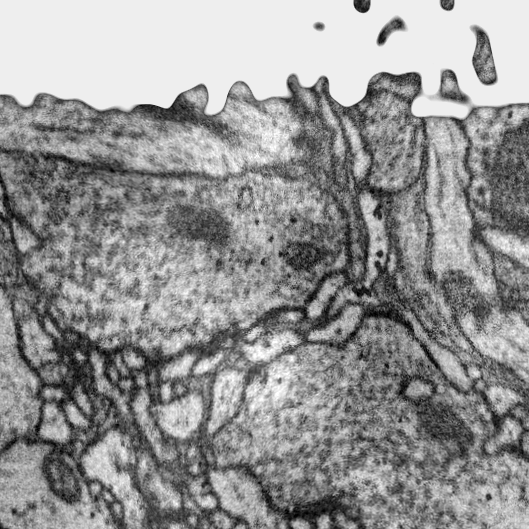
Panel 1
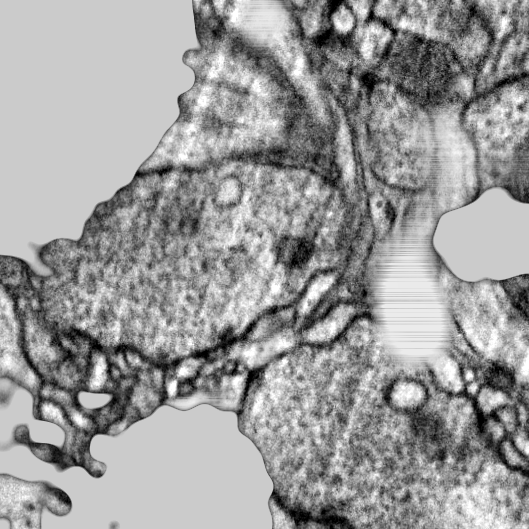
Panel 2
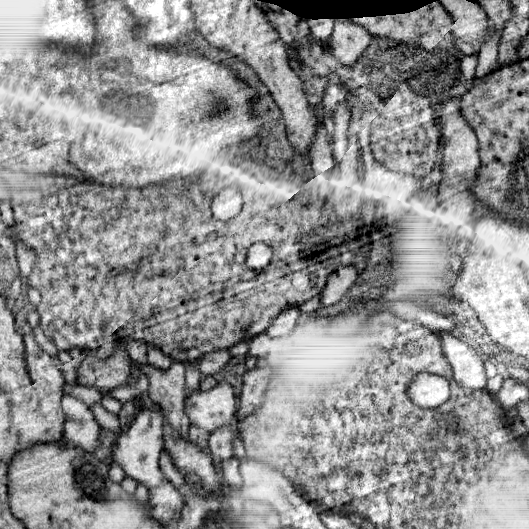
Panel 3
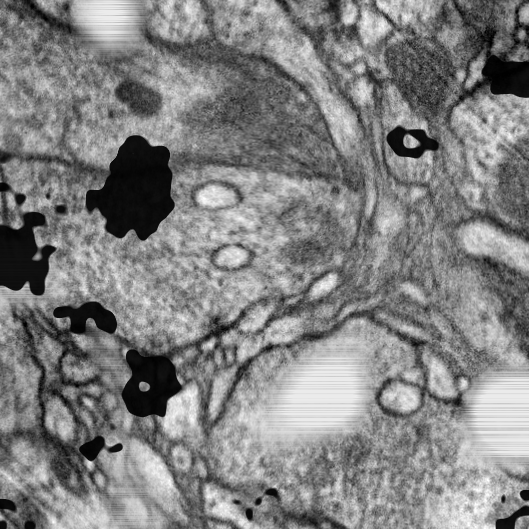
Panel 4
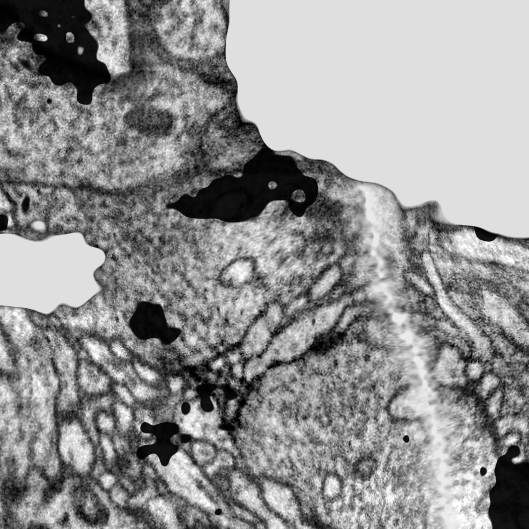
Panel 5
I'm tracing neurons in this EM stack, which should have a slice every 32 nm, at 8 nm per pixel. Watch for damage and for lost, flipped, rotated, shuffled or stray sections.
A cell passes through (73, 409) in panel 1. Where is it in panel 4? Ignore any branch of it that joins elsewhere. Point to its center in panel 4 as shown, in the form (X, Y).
(84, 417)

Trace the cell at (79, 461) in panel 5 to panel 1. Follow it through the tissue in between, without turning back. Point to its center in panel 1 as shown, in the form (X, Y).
(56, 431)

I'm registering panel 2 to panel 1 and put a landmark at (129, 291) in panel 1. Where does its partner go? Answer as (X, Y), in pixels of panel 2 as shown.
(127, 294)

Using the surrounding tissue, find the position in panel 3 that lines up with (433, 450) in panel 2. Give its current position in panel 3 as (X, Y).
(455, 445)

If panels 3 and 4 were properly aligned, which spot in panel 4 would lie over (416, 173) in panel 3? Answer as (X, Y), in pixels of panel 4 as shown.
(418, 183)

